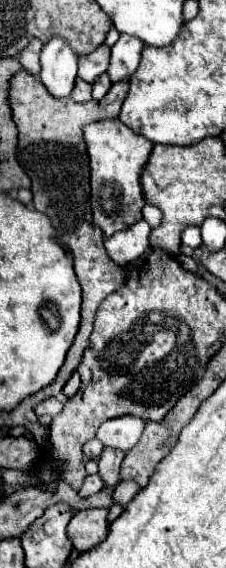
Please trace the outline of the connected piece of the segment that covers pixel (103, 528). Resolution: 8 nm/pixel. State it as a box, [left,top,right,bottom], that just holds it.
[68,508,108,552]

